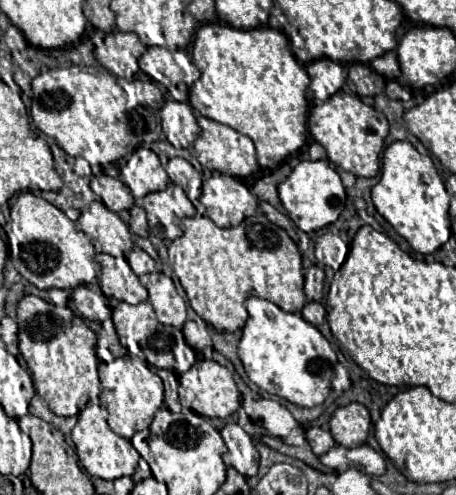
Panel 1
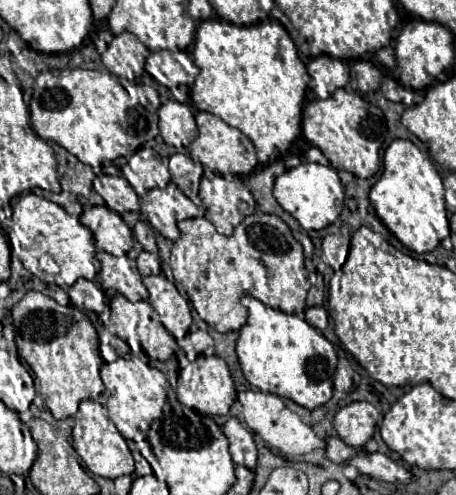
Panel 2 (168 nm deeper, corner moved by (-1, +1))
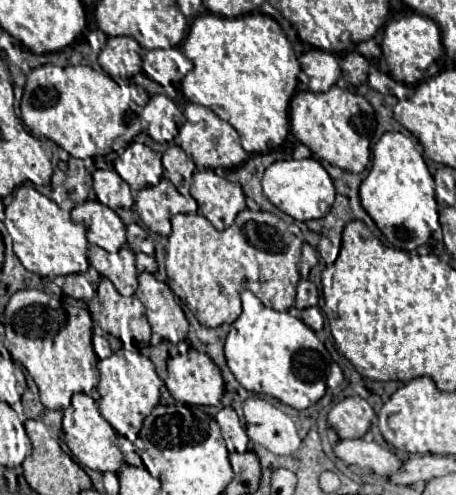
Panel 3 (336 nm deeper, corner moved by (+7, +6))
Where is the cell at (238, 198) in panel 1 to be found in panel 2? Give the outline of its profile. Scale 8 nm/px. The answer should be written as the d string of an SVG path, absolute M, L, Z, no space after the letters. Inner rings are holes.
M220 174L212 179L202 177L200 201L206 207L206 219L212 221L222 235L232 235L242 219L256 211L252 193L236 175L232 179Z

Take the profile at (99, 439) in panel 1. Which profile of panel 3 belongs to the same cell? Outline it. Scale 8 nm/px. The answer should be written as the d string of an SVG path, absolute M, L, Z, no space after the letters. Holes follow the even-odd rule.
M74 394L72 404L64 410L62 424L64 424L66 446L82 466L88 466L90 470L98 470L98 472L118 472L122 468L124 456L116 446L116 432L102 418L102 414L98 412L98 404L90 396Z

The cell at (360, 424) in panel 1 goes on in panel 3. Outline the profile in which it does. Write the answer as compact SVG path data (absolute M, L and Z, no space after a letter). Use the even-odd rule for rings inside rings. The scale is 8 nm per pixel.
M350 396L338 402L328 412L328 424L336 430L338 438L362 438L372 424L376 413L360 396Z

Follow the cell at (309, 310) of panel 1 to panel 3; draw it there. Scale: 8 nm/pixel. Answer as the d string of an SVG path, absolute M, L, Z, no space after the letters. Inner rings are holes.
M312 306L312 308L304 308L302 312L300 312L300 318L302 318L302 322L306 324L306 326L310 326L312 330L322 330L322 324L324 324L324 318L322 318L322 312L316 308L316 306Z

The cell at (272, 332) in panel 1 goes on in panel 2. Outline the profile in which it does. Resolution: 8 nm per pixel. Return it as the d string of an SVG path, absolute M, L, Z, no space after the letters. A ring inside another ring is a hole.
M246 295L242 299L248 309L248 321L240 329L236 353L246 381L260 391L286 397L306 409L316 409L330 401L336 371L336 351L332 343L296 315L272 309L262 301Z

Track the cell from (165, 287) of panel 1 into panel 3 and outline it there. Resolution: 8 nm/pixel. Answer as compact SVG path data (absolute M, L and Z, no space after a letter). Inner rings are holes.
M146 272L138 274L136 298L146 306L146 316L154 334L172 344L186 338L188 320L166 282L160 282Z

